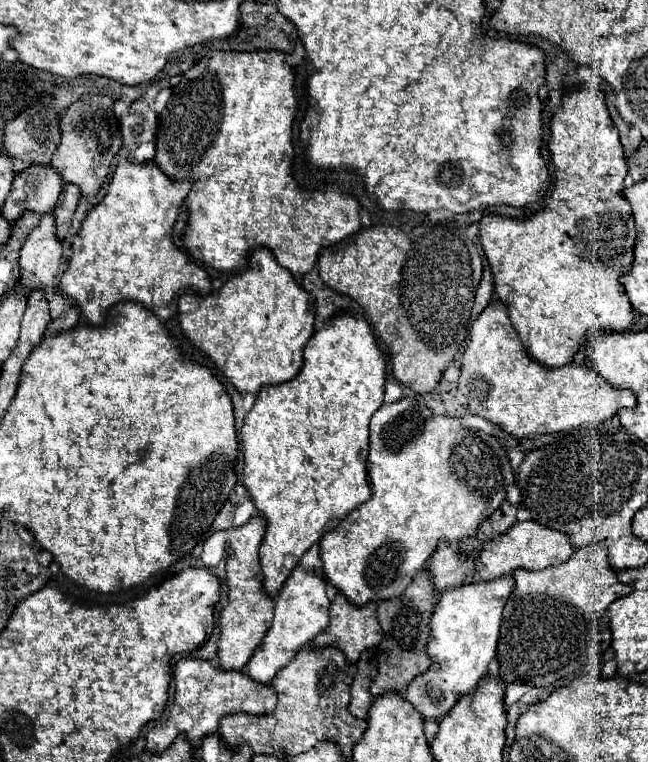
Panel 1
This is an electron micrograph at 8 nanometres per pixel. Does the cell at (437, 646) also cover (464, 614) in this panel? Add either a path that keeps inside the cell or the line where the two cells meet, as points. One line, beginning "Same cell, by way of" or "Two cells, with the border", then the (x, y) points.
Same cell, by way of (452, 625)

